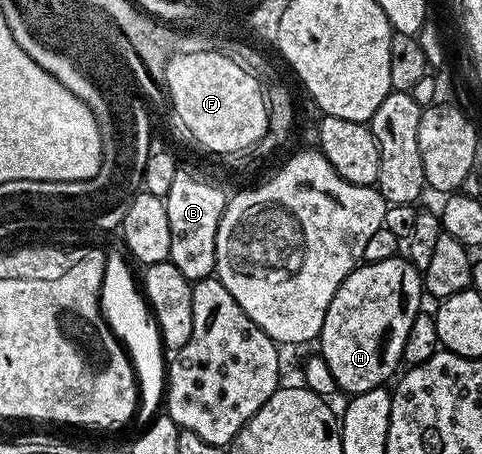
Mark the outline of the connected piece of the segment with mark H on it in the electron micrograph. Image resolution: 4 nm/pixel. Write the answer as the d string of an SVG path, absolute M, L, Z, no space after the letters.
M395 255L383 262L362 263L354 267L353 273L339 286L335 298L331 298L319 337L319 355L326 360L342 393L365 392L380 388L386 383L384 380L396 370L397 364L402 363L401 355L407 334L411 334L411 326L422 311L421 296L423 297L422 273L408 258Z

